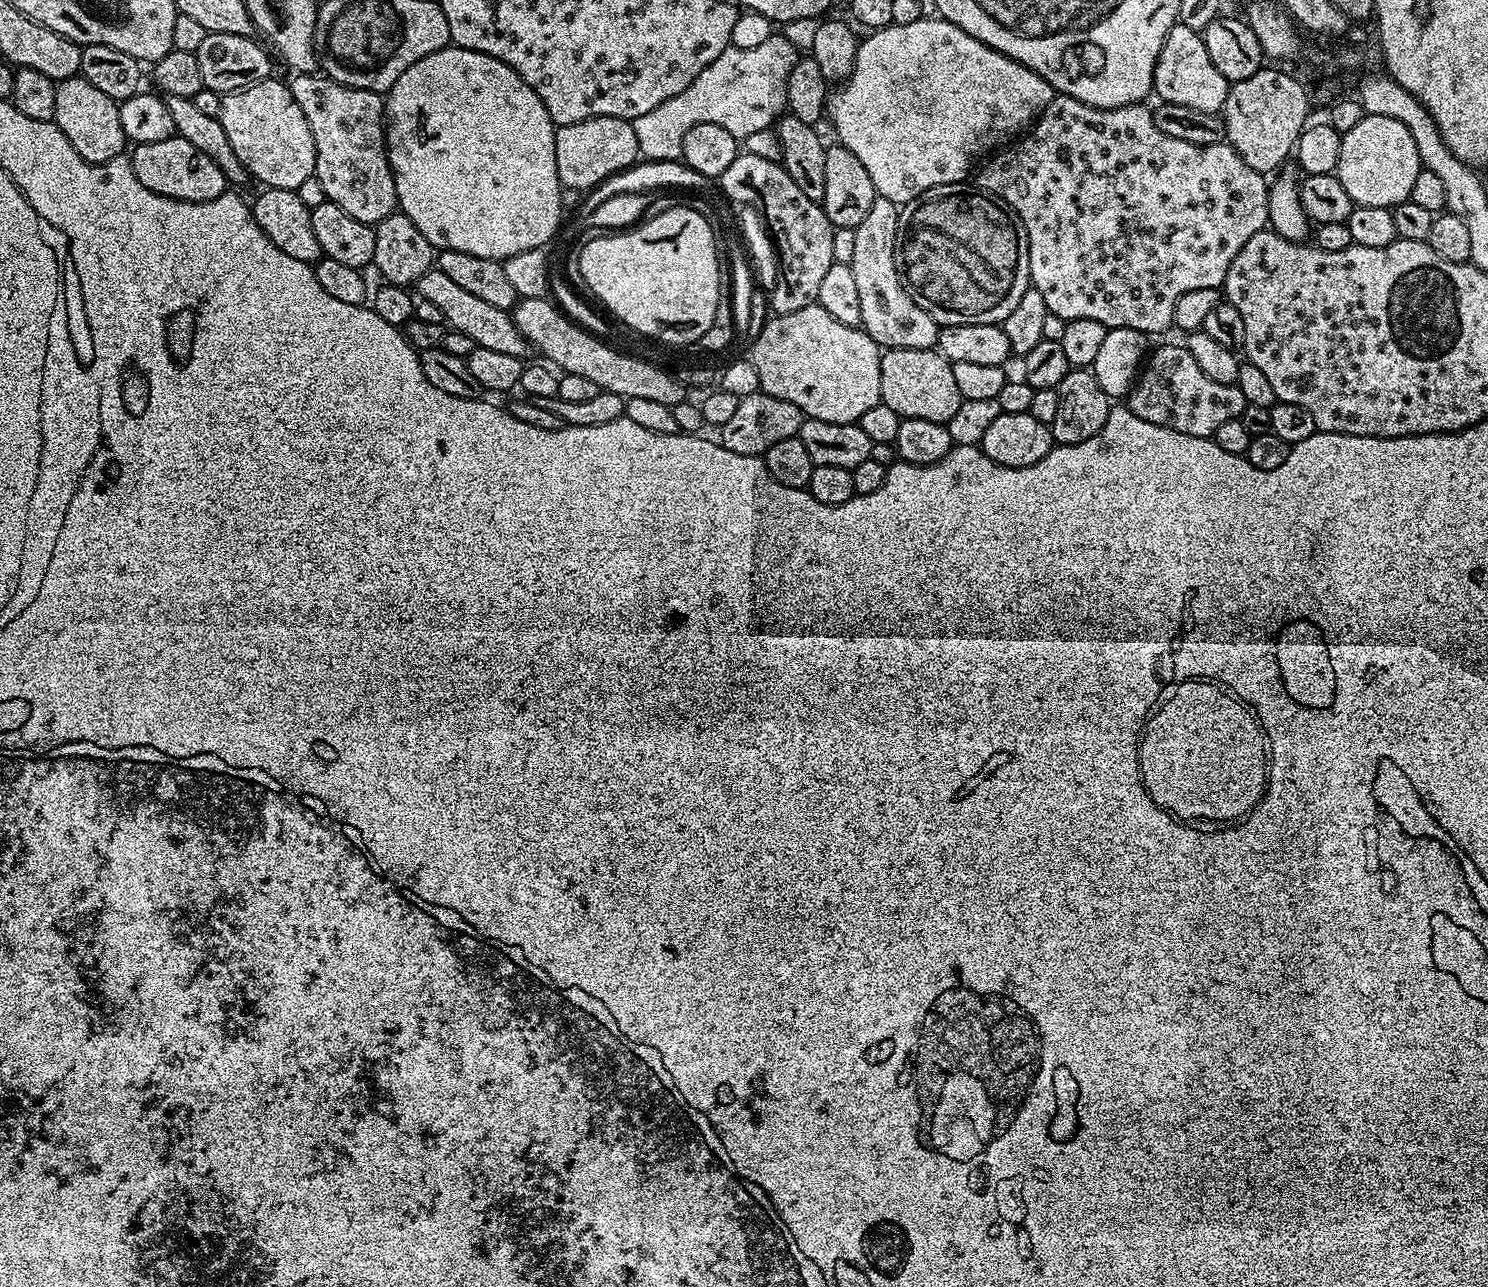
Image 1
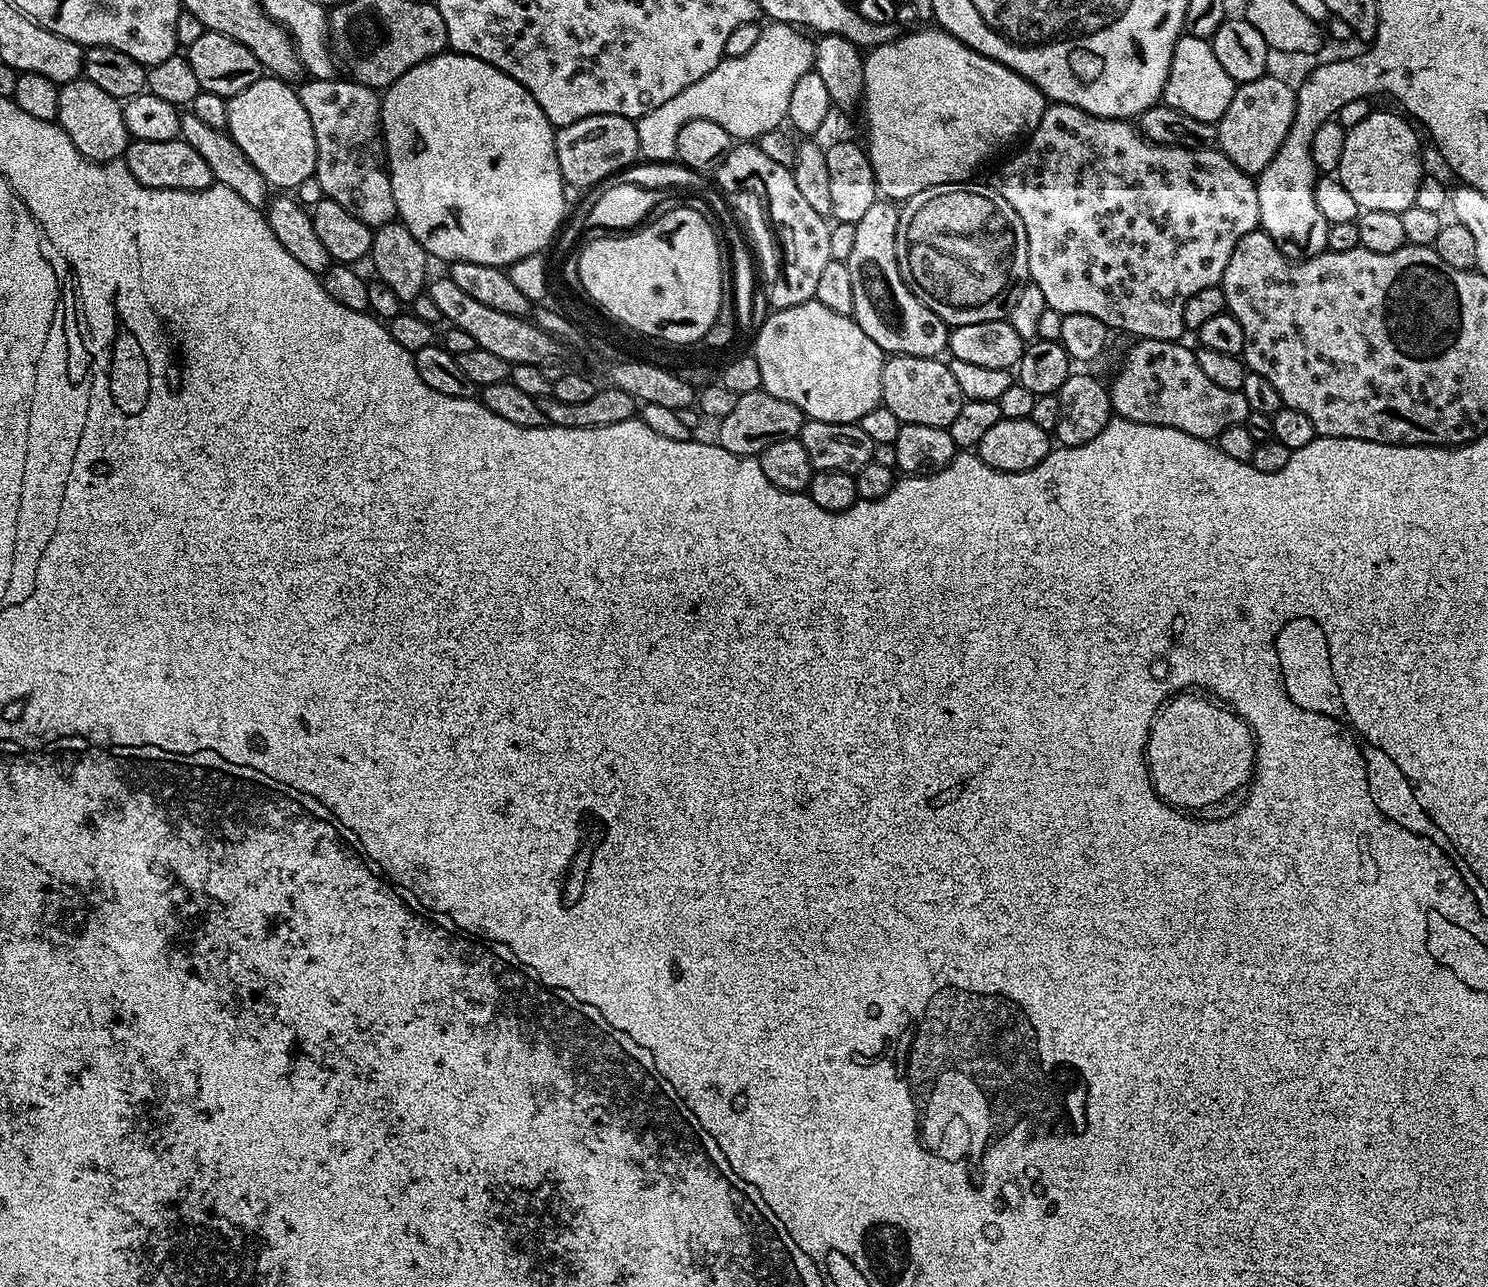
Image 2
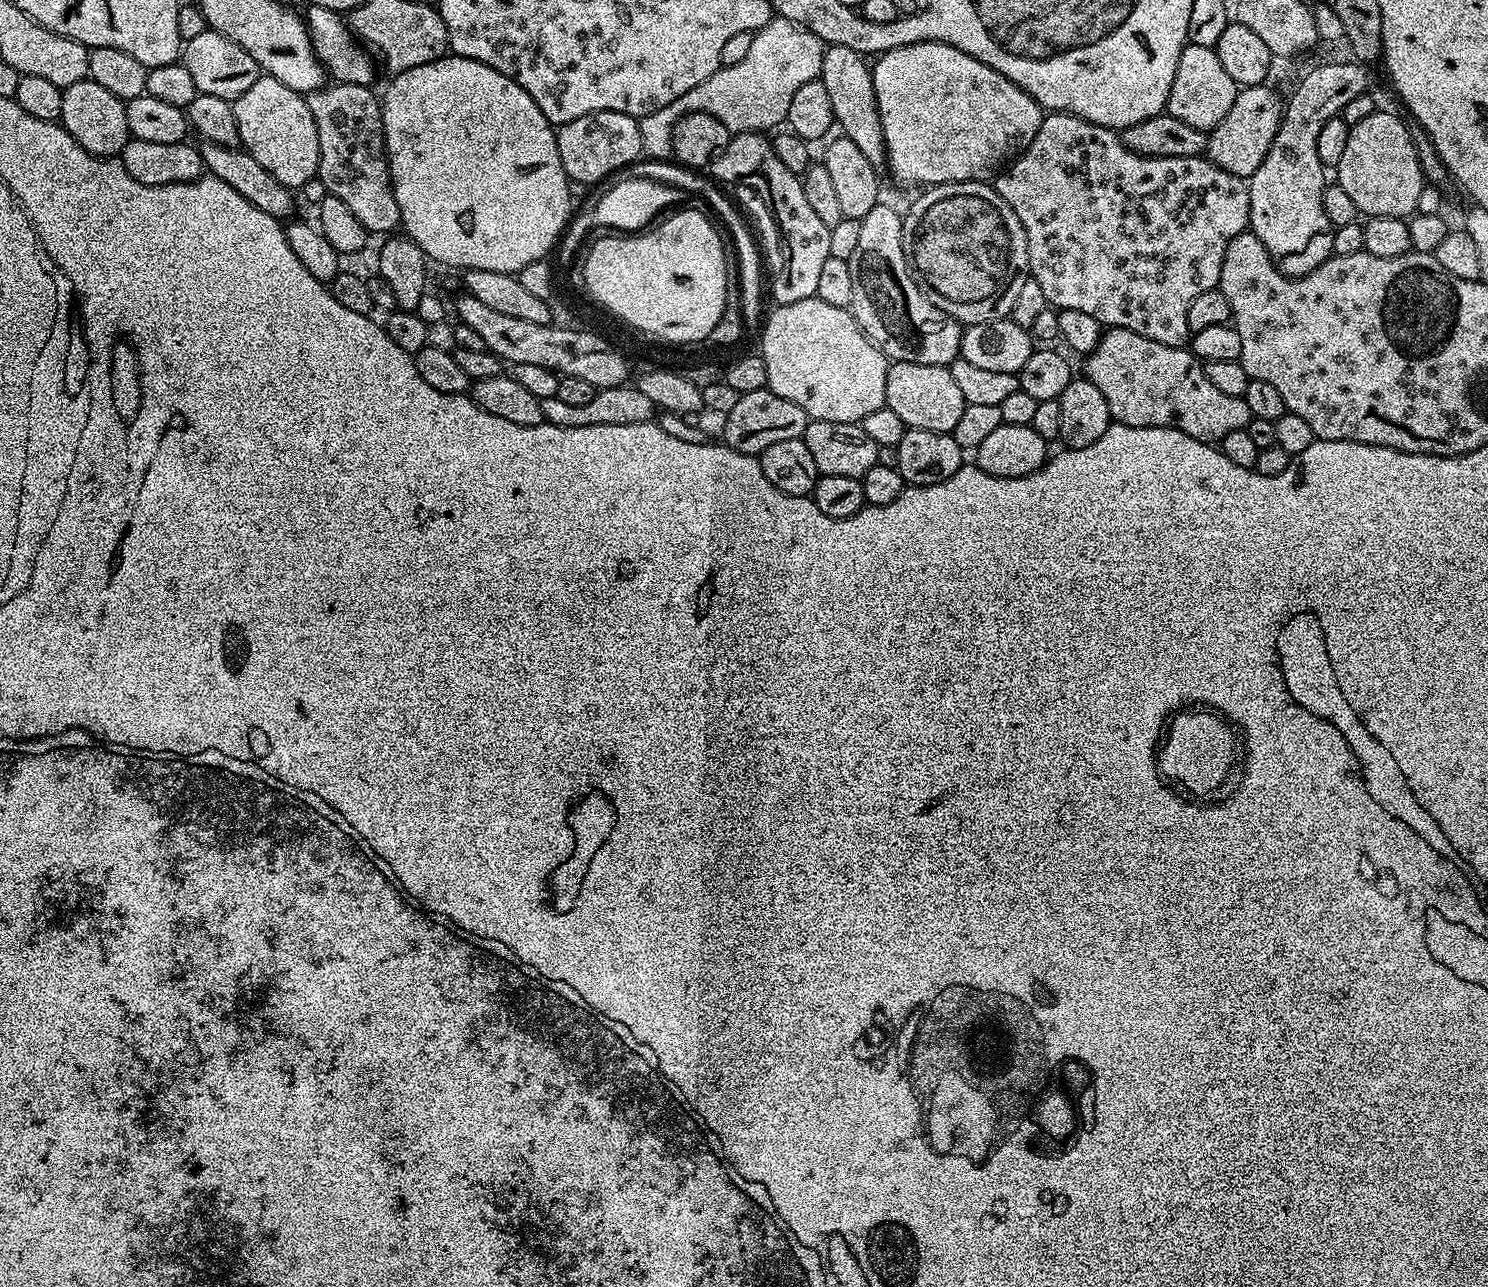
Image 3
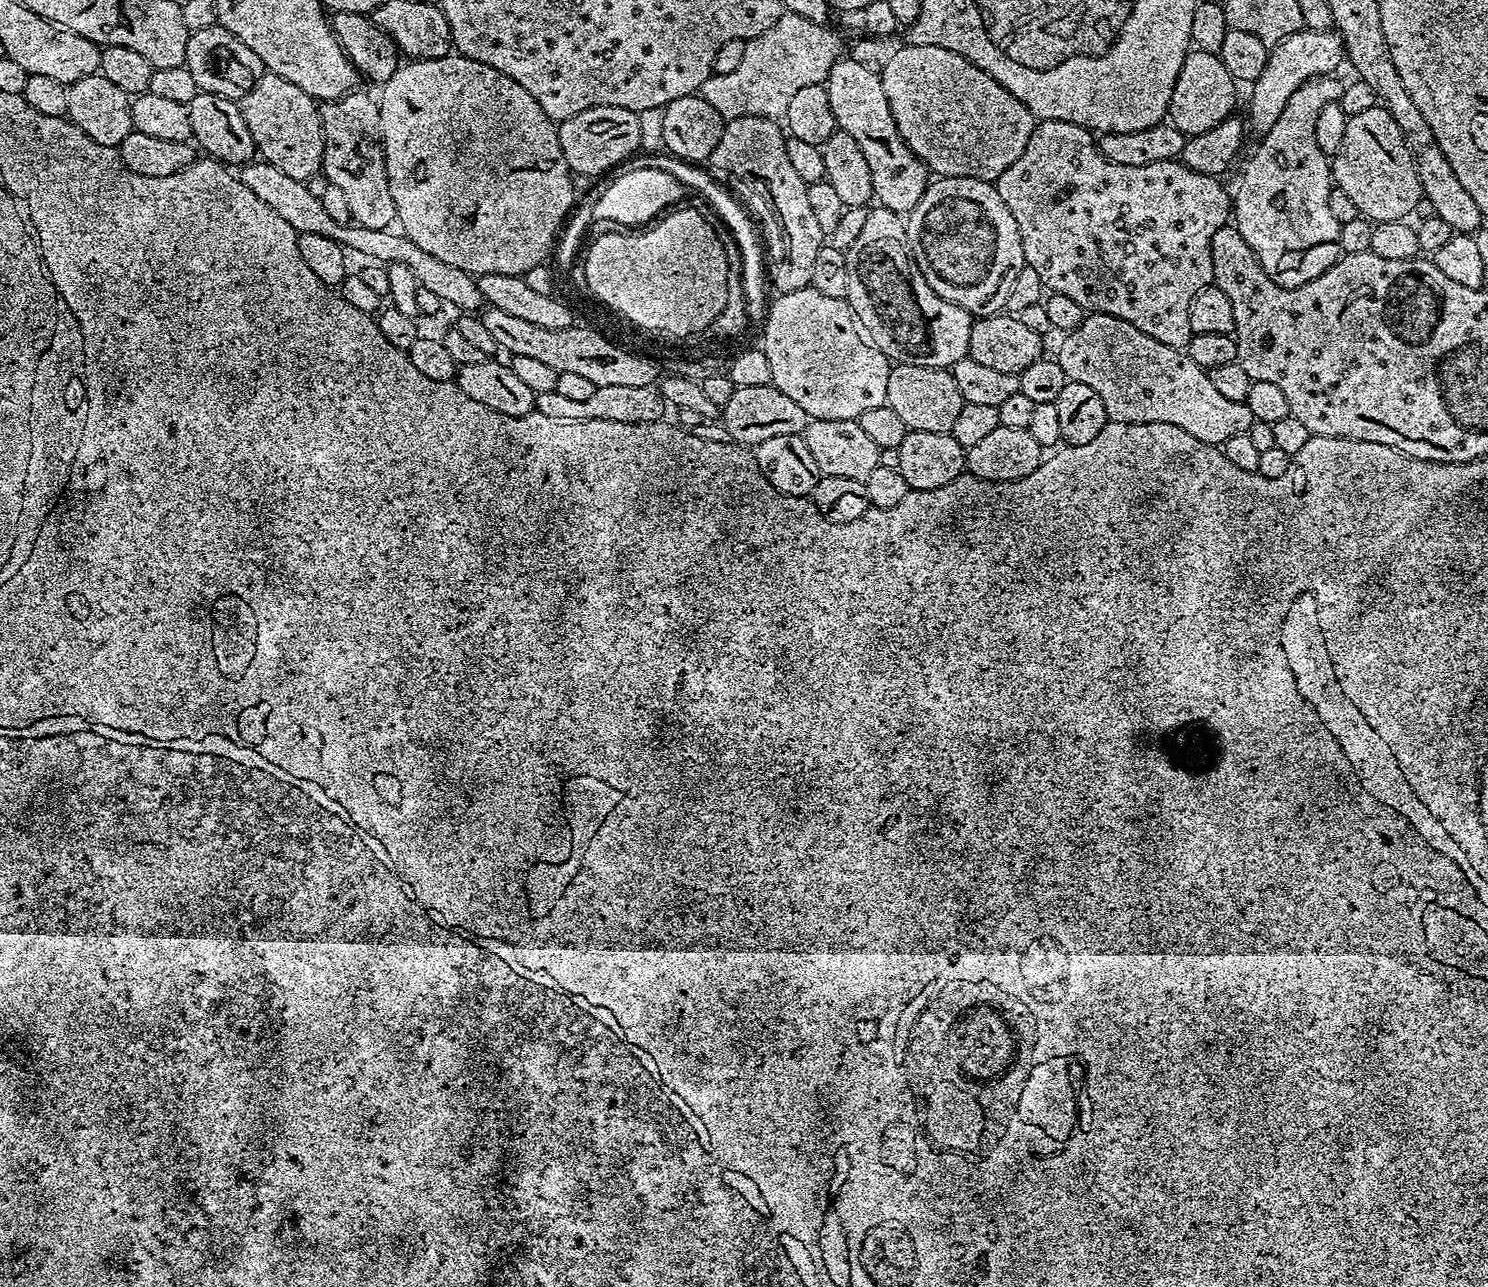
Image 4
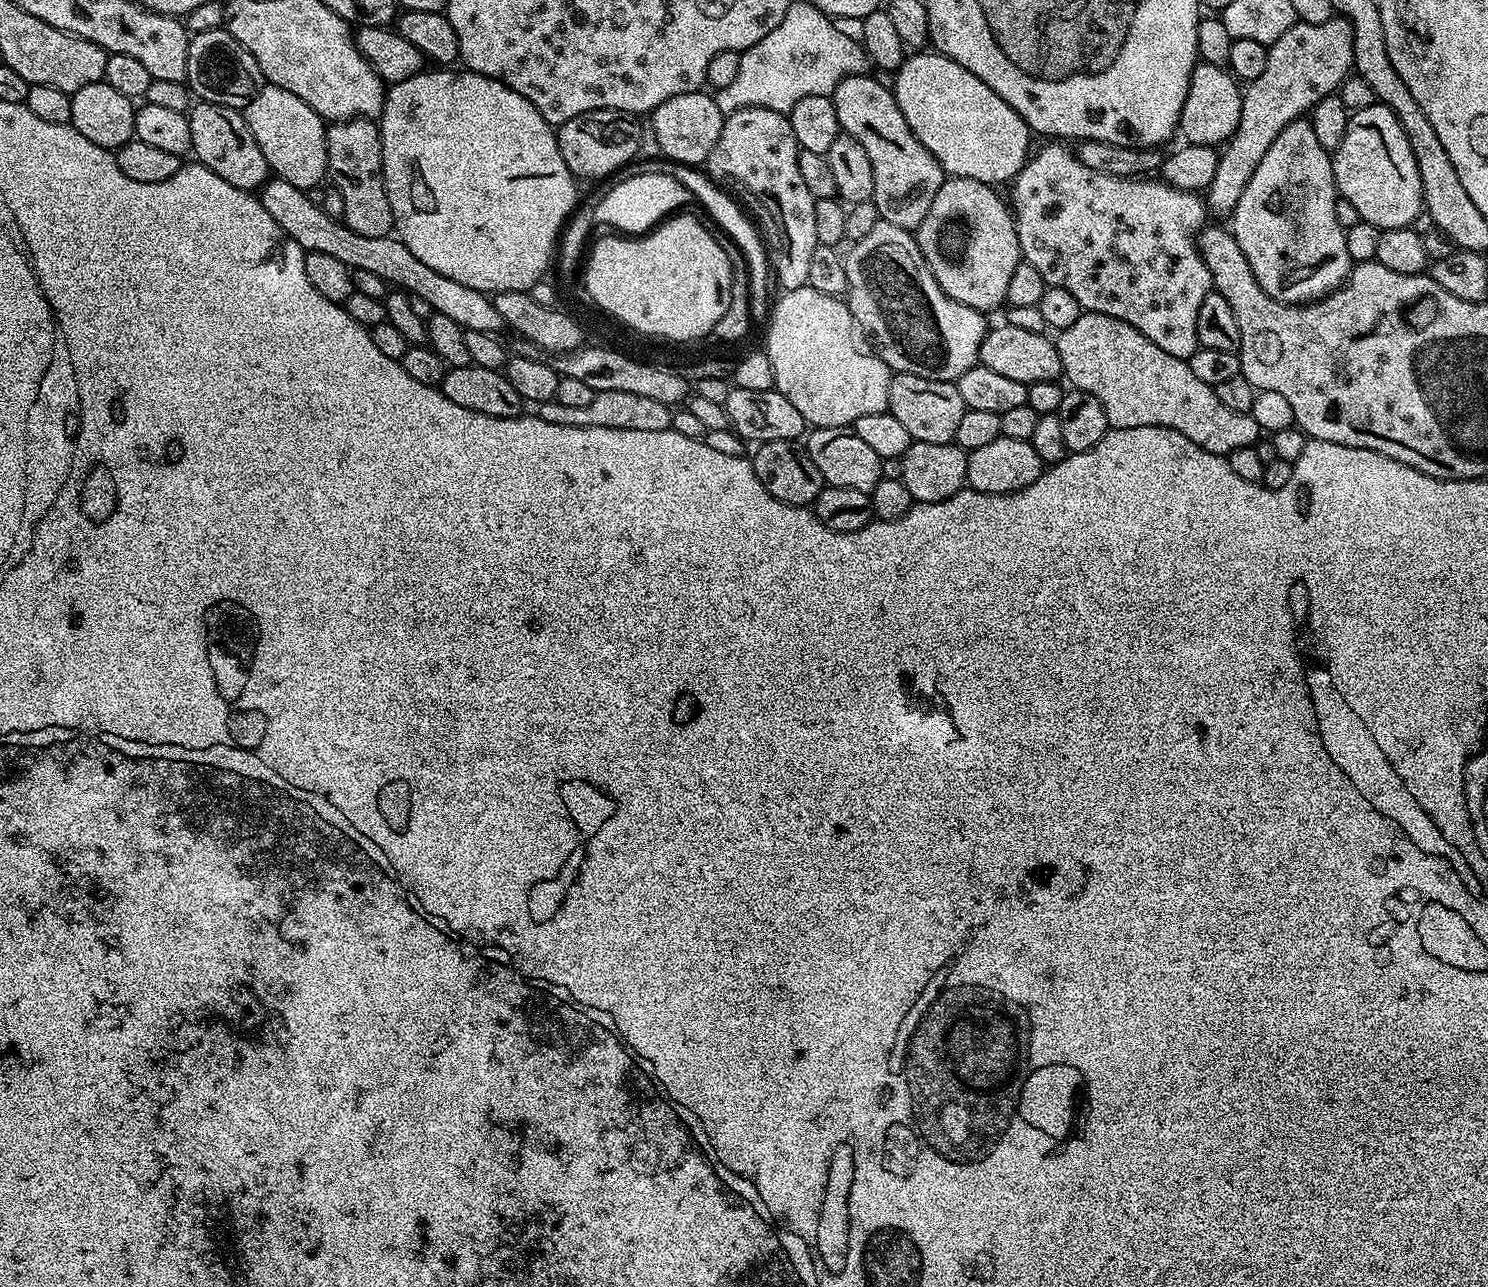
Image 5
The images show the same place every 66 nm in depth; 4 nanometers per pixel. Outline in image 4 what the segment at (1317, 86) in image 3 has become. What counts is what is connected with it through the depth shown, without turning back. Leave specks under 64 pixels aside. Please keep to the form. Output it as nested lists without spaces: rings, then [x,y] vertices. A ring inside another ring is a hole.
[[[1318,76],[1308,80],[1290,96],[1286,110],[1278,116],[1278,122],[1263,133],[1256,153],[1248,160],[1244,168],[1244,177],[1240,180],[1240,189],[1234,192],[1234,226],[1242,238],[1246,238],[1246,246],[1254,250],[1262,270],[1280,288],[1301,288],[1318,278],[1328,268],[1337,264],[1342,253],[1340,245],[1340,225],[1330,214],[1330,194],[1334,187],[1332,166],[1329,157],[1316,148],[1314,126],[1321,112],[1328,104],[1339,101],[1345,85],[1332,76]]]

